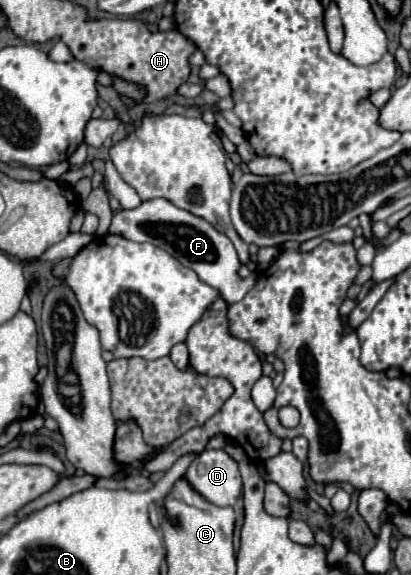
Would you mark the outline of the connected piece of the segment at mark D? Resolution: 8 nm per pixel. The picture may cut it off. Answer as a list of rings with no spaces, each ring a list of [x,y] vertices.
[[[224,450],[200,452],[184,478],[188,478],[194,490],[216,506],[234,506],[242,496],[238,462]]]

